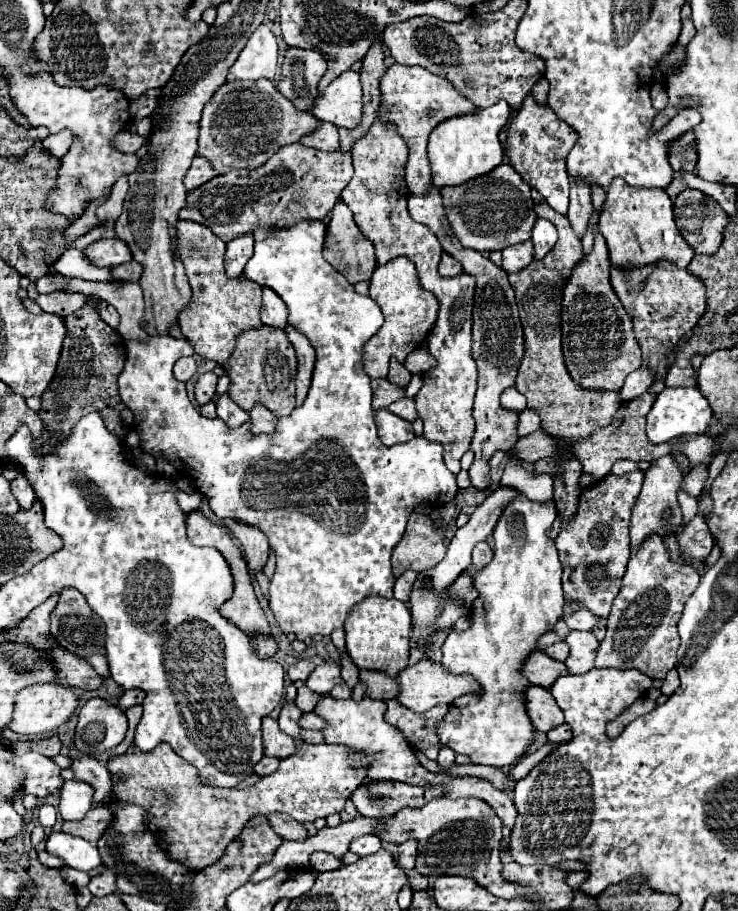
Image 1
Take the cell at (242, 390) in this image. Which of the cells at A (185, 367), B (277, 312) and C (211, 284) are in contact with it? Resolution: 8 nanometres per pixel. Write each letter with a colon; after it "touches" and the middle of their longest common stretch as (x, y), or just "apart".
A: apart
B: touches (272, 325)
C: touches (235, 341)

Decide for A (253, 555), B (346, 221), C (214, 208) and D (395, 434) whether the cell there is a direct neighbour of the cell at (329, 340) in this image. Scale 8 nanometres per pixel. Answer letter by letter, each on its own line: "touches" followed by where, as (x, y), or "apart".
A: touches (251, 524)
B: touches (329, 262)
C: touches (293, 224)
D: touches (380, 437)

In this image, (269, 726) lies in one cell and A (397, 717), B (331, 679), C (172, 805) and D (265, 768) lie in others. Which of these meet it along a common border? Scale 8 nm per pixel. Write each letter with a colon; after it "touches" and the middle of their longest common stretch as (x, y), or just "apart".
A: apart
B: apart
C: touches (294, 753)
D: touches (273, 756)

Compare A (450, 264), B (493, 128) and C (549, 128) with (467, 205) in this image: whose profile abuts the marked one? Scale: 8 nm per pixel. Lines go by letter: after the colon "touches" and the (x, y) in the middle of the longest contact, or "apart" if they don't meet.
A: apart
B: touches (472, 178)
C: touches (520, 175)

